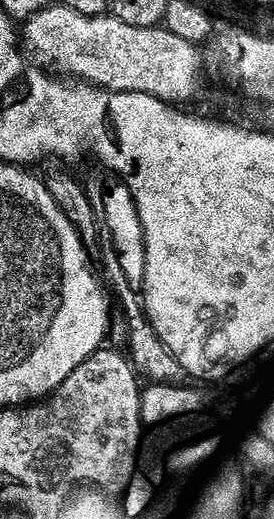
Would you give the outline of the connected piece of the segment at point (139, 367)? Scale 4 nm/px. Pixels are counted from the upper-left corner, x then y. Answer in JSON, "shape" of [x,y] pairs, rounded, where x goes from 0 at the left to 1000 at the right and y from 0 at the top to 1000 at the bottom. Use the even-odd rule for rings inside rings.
{"shape":[[[391,487],[376,499],[372,539],[391,541],[394,549],[420,557],[434,570],[434,588],[412,603],[412,622],[405,642],[420,657],[423,671],[453,671],[474,701],[515,721],[529,719],[540,732],[555,736],[620,736],[639,717],[639,694],[620,678],[595,665],[588,651],[566,642],[562,630],[551,628],[540,615],[526,609],[526,590],[511,580],[504,563],[478,551],[456,534],[453,520],[438,505],[412,487]],[[456,661],[456,669],[449,667]]]}

